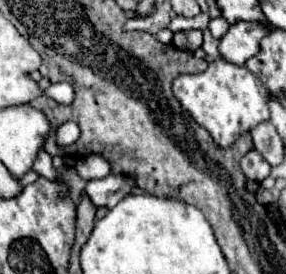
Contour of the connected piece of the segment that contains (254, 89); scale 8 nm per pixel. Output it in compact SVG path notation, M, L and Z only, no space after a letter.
M214 59L208 69L196 75L178 75L174 79L174 97L182 107L210 131L218 147L230 147L234 139L270 117L262 83L244 67L224 59Z

